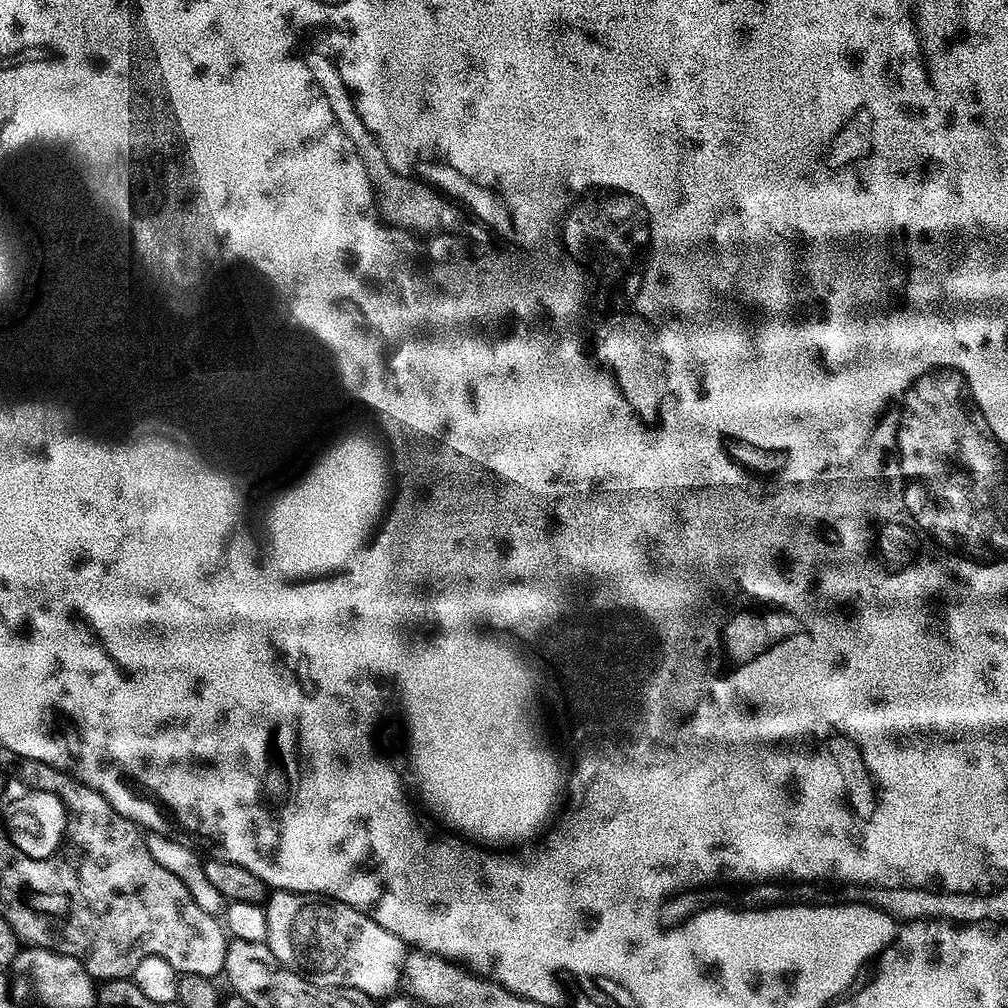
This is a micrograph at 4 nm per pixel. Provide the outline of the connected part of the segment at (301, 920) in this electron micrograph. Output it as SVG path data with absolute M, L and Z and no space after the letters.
M273 891L266 901L266 934L268 949L290 970L299 976L305 976L320 988L351 990L364 996L388 998L401 987L404 975L404 957L406 946L390 930L382 930L374 918L354 910L337 900L322 896L313 896L306 892Z

